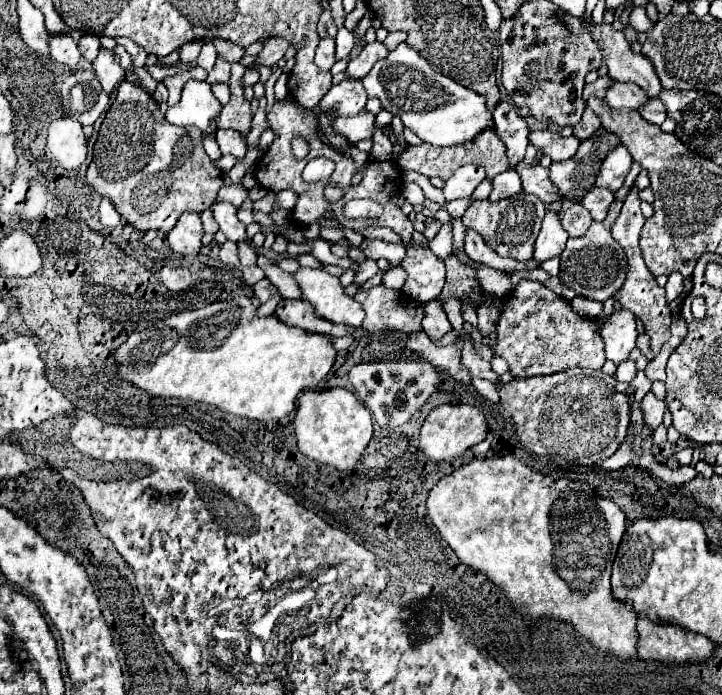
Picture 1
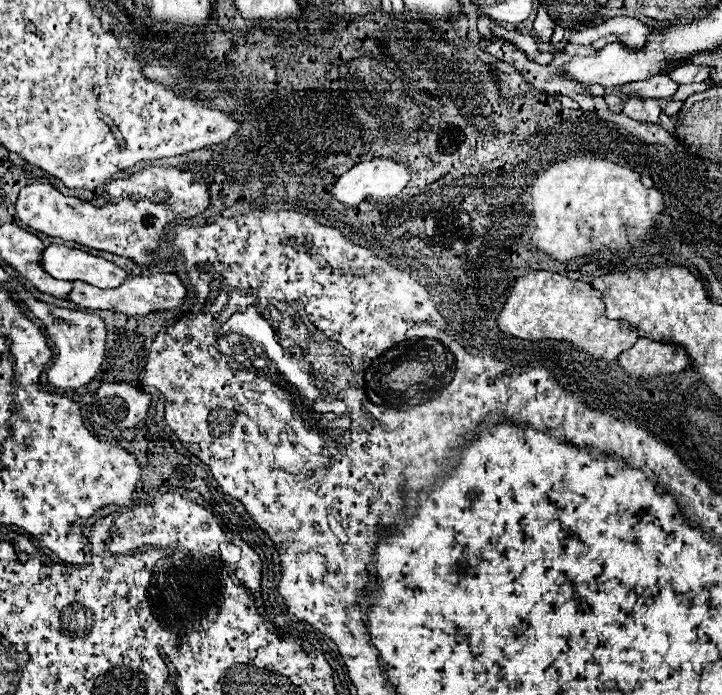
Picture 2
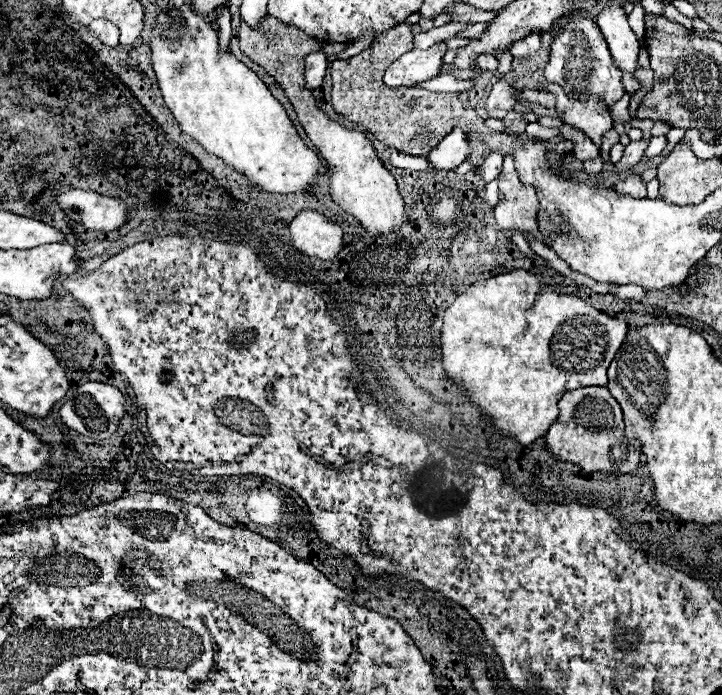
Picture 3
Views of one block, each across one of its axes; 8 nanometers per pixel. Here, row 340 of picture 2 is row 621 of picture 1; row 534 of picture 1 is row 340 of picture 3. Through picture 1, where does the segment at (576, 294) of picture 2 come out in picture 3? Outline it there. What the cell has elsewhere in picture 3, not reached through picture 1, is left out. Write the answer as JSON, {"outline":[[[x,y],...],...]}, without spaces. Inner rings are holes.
{"outline":[[[512,270],[474,282],[454,300],[442,320],[442,366],[448,378],[466,386],[472,402],[484,410],[500,434],[514,436],[524,446],[548,432],[558,416],[556,404],[566,390],[606,386],[606,370],[628,332],[626,322],[600,312],[578,296],[552,290],[528,270]]]}

